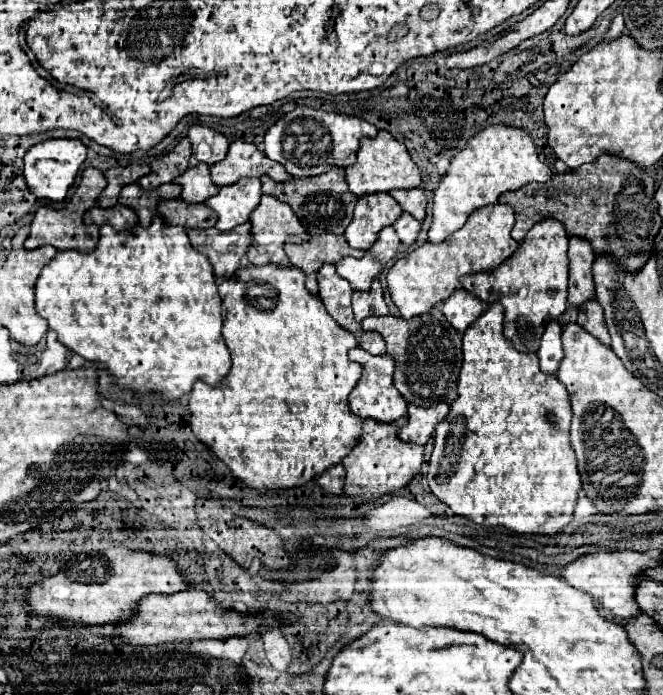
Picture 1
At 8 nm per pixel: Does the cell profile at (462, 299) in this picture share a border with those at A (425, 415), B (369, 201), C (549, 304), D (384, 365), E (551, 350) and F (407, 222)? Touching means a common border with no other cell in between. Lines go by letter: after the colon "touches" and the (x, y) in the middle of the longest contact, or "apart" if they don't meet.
A: apart
B: apart
C: touches (473, 294)
D: apart
E: apart
F: apart

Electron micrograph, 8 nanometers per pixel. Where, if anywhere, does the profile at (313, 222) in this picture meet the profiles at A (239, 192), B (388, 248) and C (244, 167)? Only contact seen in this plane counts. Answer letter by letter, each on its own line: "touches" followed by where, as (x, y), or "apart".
A: touches (261, 185)
B: apart
C: touches (273, 178)

